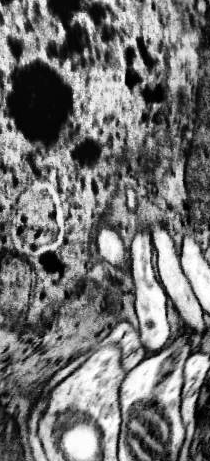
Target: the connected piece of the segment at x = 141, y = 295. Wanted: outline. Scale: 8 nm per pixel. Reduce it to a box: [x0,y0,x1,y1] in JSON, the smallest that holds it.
[131,232,171,352]

